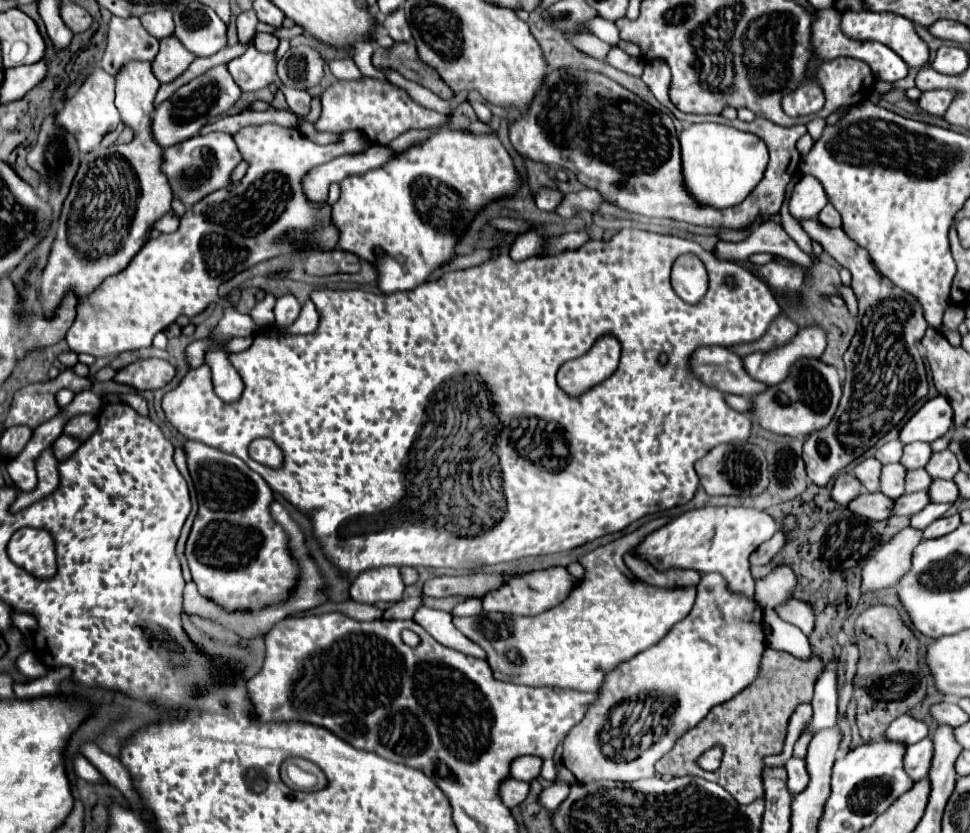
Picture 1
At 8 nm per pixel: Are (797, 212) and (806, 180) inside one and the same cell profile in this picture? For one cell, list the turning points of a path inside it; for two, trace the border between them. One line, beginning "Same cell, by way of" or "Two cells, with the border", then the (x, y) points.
Same cell, by way of (804, 197)

